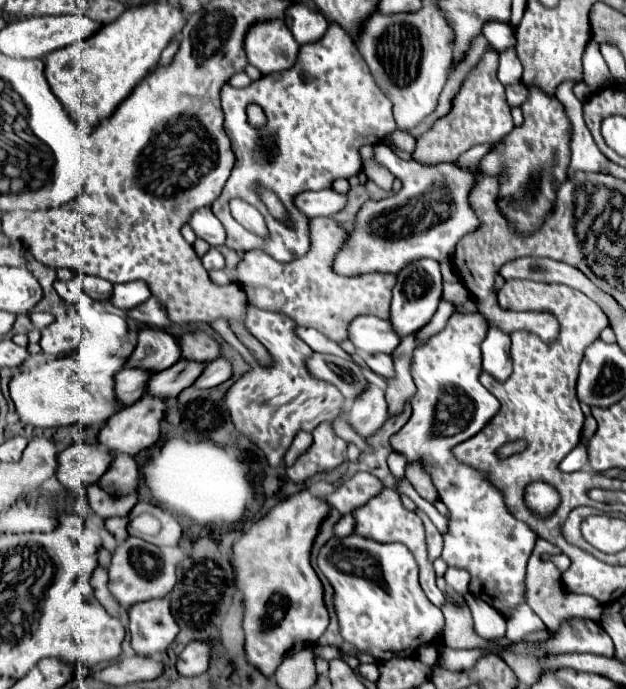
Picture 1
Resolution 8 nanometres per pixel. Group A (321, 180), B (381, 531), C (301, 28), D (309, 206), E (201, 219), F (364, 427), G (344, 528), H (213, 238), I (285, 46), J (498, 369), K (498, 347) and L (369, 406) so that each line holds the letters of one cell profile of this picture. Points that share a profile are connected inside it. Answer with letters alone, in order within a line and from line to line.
A
B
C
D
E H
F L
G
I
J K

